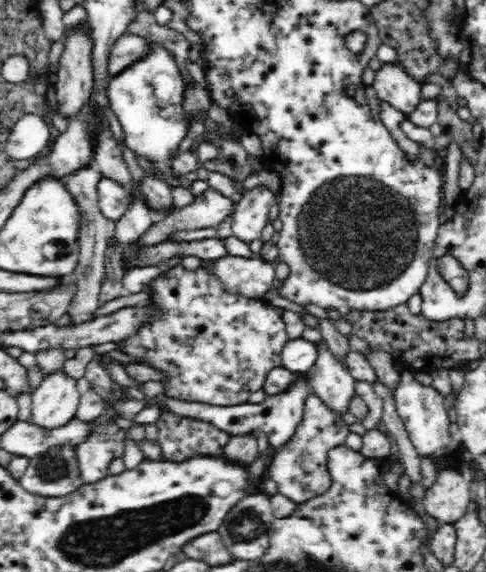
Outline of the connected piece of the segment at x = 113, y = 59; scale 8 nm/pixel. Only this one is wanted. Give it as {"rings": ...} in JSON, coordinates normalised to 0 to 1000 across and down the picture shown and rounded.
{"rings":[[[267,56],[251,59],[228,82],[220,107],[220,126],[230,135],[247,128],[274,107],[307,91],[307,68]]]}

